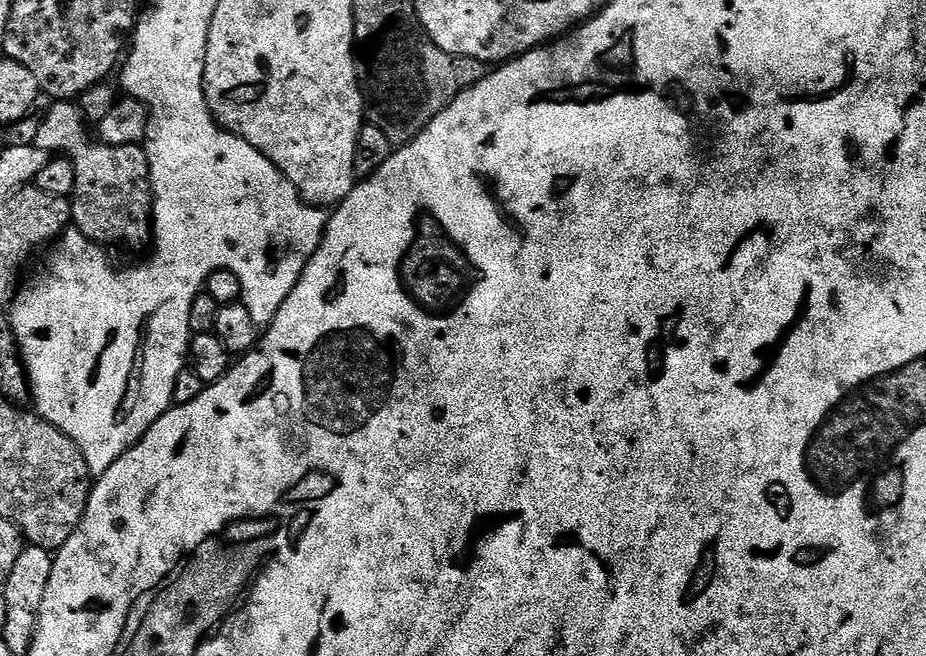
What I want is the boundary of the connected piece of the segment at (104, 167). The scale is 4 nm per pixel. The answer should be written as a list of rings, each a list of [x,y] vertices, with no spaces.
[[[75,103],[49,104],[52,105],[48,113],[36,128],[34,143],[47,152],[67,156],[74,166],[76,190],[71,197],[74,227],[94,244],[147,249],[152,239],[152,181],[148,179],[148,156],[143,147],[97,142]]]

